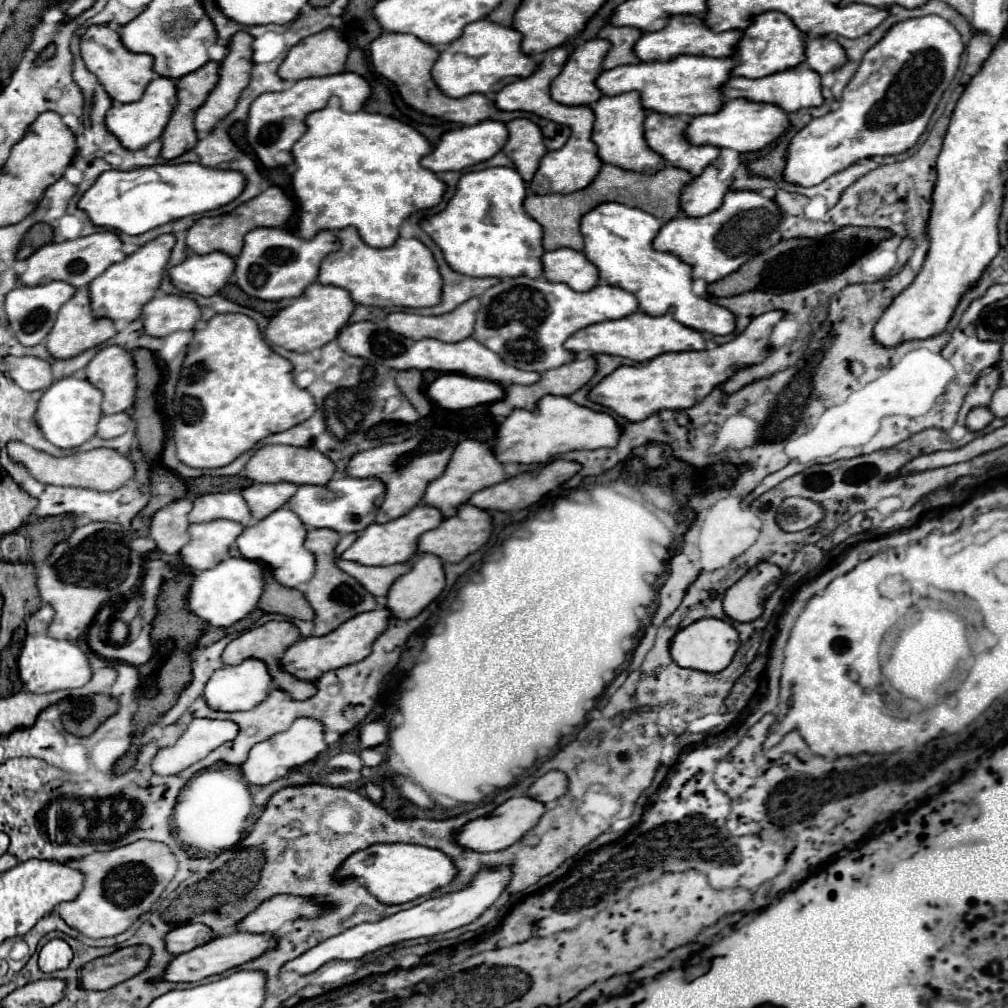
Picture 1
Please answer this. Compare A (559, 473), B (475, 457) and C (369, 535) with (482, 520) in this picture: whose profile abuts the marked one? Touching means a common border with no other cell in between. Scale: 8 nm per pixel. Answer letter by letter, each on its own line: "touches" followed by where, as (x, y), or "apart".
A: touches (480, 507)
B: touches (457, 511)
C: touches (423, 533)

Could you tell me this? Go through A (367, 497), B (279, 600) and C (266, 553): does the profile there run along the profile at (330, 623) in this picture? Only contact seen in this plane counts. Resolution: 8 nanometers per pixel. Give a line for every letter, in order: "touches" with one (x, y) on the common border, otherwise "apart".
A: touches (326, 528)
B: touches (309, 604)
C: touches (313, 555)

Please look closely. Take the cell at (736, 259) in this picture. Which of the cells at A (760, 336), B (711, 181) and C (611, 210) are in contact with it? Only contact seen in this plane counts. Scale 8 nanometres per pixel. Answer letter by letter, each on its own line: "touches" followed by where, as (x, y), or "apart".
A: apart
B: touches (712, 211)
C: touches (671, 253)

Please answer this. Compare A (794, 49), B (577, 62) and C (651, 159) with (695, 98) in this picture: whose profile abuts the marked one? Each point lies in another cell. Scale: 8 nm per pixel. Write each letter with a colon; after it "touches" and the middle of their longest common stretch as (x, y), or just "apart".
A: touches (736, 65)
B: touches (597, 84)
C: touches (630, 92)

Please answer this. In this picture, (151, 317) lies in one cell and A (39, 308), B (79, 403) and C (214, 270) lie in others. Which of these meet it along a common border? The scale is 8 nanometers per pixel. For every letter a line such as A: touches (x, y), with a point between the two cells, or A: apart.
A: apart
B: apart
C: touches (188, 293)

